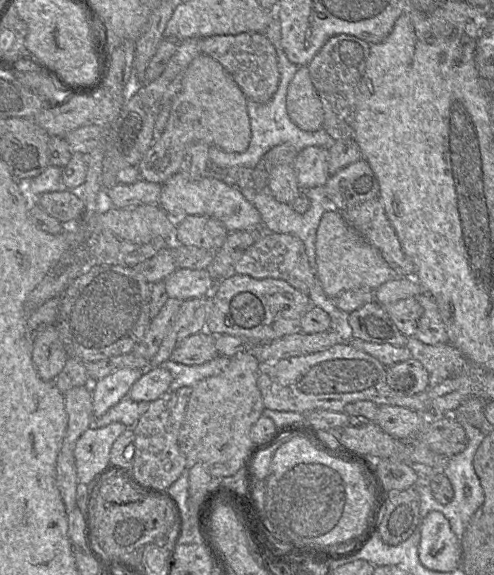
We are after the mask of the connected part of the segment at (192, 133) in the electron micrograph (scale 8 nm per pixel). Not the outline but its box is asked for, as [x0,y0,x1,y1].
[137,53,251,184]

